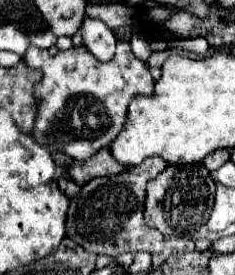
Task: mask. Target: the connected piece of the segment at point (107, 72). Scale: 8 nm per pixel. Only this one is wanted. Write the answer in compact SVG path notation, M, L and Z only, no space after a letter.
M127 40L117 41L115 57L107 63L91 57L85 45L59 51L55 57L47 49L31 45L23 61L29 69L43 73L35 85L37 115L31 137L49 153L67 153L77 161L85 161L99 149L109 147L123 129L129 99L149 95L155 85L147 65L135 57Z

